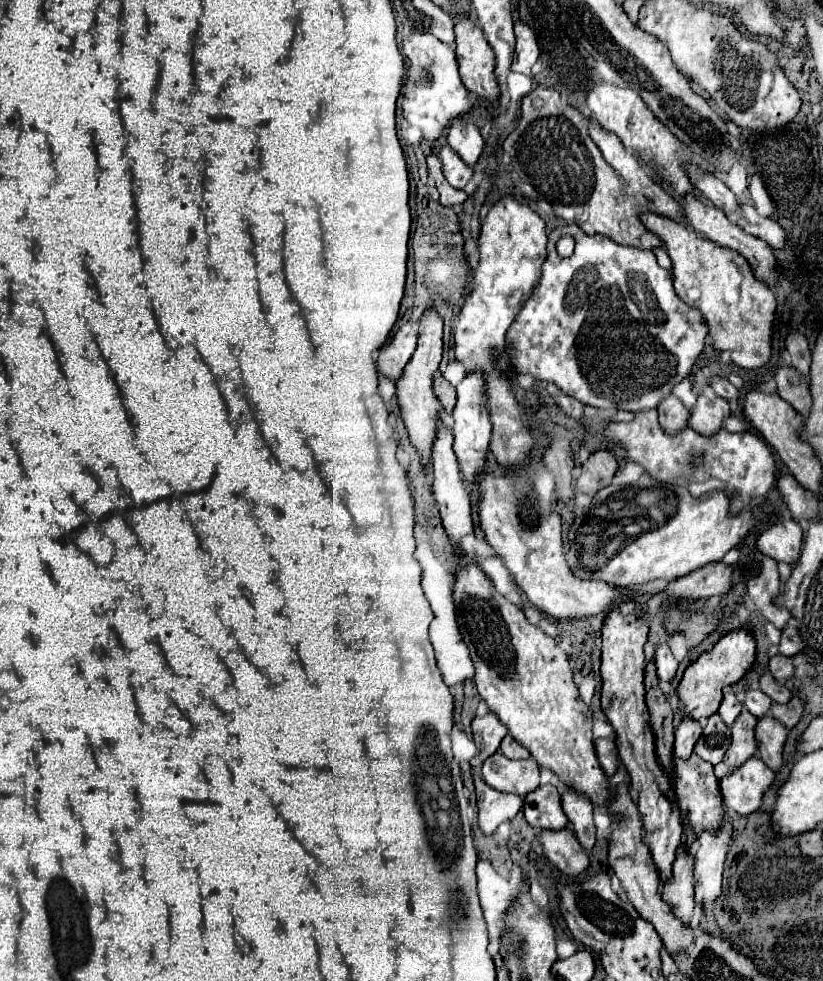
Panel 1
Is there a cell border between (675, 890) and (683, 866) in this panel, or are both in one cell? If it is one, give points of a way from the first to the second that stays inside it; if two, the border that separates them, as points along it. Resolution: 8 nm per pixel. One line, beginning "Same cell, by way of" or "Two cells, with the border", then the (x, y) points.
Same cell, by way of (682, 879)

